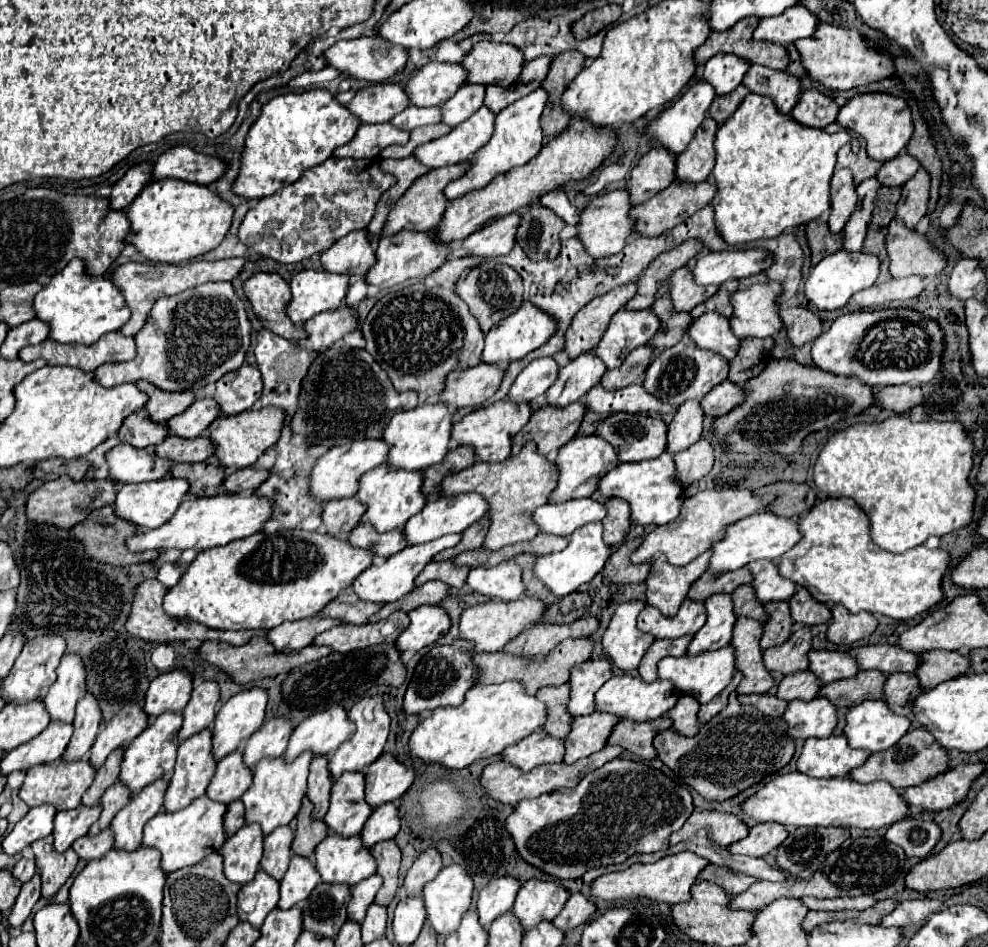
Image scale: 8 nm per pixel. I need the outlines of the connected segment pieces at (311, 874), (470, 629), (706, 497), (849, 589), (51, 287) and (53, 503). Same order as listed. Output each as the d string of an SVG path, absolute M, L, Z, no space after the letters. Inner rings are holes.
M294 855L284 879L280 881L278 909L290 909L300 901L308 899L308 895L318 885L318 881L320 875L314 869L314 863L310 859L302 859L300 855Z
M518 599L510 603L480 603L474 607L468 607L460 617L460 639L472 641L472 653L482 651L500 651L510 639L514 639L526 625L536 623L542 617L542 603L534 599Z
M746 489L700 491L682 503L678 519L672 519L670 523L666 523L662 527L654 527L642 539L640 547L632 553L630 561L634 565L638 565L644 561L652 561L660 553L660 555L666 555L670 565L686 565L710 549L710 539L718 539L718 535L722 535L722 527L726 527L726 523L736 523L738 519L744 519L752 513L762 511L762 507L766 503L770 503L772 499L774 499L772 495L764 495L764 499L760 499L760 497L752 495L752 491L746 491Z
M838 497L838 499L824 499L818 501L806 515L798 519L798 531L802 539L782 555L778 561L778 573L784 579L804 587L812 599L824 605L844 605L850 613L868 611L874 615L886 615L892 619L912 619L914 615L930 609L942 599L940 579L948 567L948 553L942 549L926 549L924 545L910 549L906 553L886 553L874 543L870 543L870 527L866 515L854 507L852 499Z
M72 259L62 273L50 277L48 285L36 293L32 309L36 311L36 319L44 321L50 327L48 339L58 343L92 345L102 335L118 331L130 319L130 309L126 307L122 293L108 279L92 281L92 277L84 273L80 259Z
M58 477L58 479L48 479L44 481L44 485L40 485L36 491L30 493L30 497L26 499L26 517L32 523L42 523L42 525L50 525L50 527L58 527L58 529L68 529L74 523L80 523L82 519L86 519L86 515L106 503L114 501L114 483L110 479L102 479L102 481L90 481L90 479L82 479L82 481L72 481L66 477Z

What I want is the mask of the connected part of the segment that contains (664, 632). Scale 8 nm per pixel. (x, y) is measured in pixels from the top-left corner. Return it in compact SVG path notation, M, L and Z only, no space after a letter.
M686 599L674 617L662 617L656 607L646 605L638 615L638 629L650 633L654 639L678 639L694 635L706 623L704 603Z

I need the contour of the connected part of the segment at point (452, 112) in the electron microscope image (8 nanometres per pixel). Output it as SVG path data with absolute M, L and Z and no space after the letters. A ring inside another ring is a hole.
M462 85L460 91L454 93L454 97L450 97L440 107L442 123L456 127L482 107L482 99L484 99L484 85Z

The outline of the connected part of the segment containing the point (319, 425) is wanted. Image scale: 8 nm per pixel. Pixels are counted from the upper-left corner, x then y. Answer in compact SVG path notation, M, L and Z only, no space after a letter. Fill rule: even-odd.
M330 347L318 353L302 379L298 411L290 421L294 435L302 435L308 445L342 445L362 439L380 439L394 411L410 411L420 403L418 393L398 393L386 371L370 357L366 349Z

